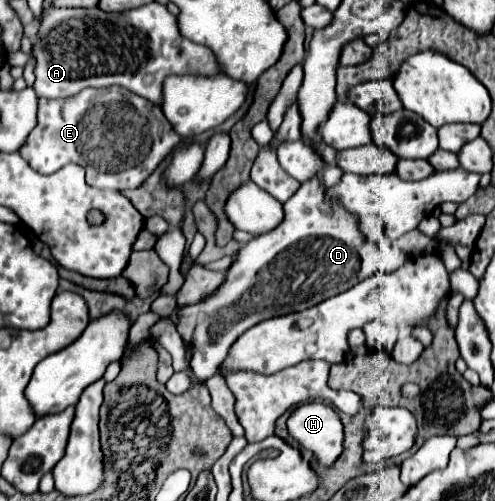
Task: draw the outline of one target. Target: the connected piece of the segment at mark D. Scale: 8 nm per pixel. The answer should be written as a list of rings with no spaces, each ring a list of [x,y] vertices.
[[[320,173],[308,179],[308,183],[302,183],[300,189],[284,203],[284,221],[276,229],[254,237],[238,251],[234,265],[228,269],[224,285],[216,293],[198,305],[176,309],[170,319],[176,323],[182,339],[192,345],[192,371],[198,379],[204,381],[220,371],[230,347],[246,329],[270,317],[314,307],[332,295],[348,291],[378,271],[396,271],[400,265],[404,265],[404,261],[406,255],[392,243],[370,245],[362,231],[356,227],[356,215],[348,215],[348,211],[344,211],[344,207],[336,207],[336,203],[328,203],[328,193],[322,185]]]

